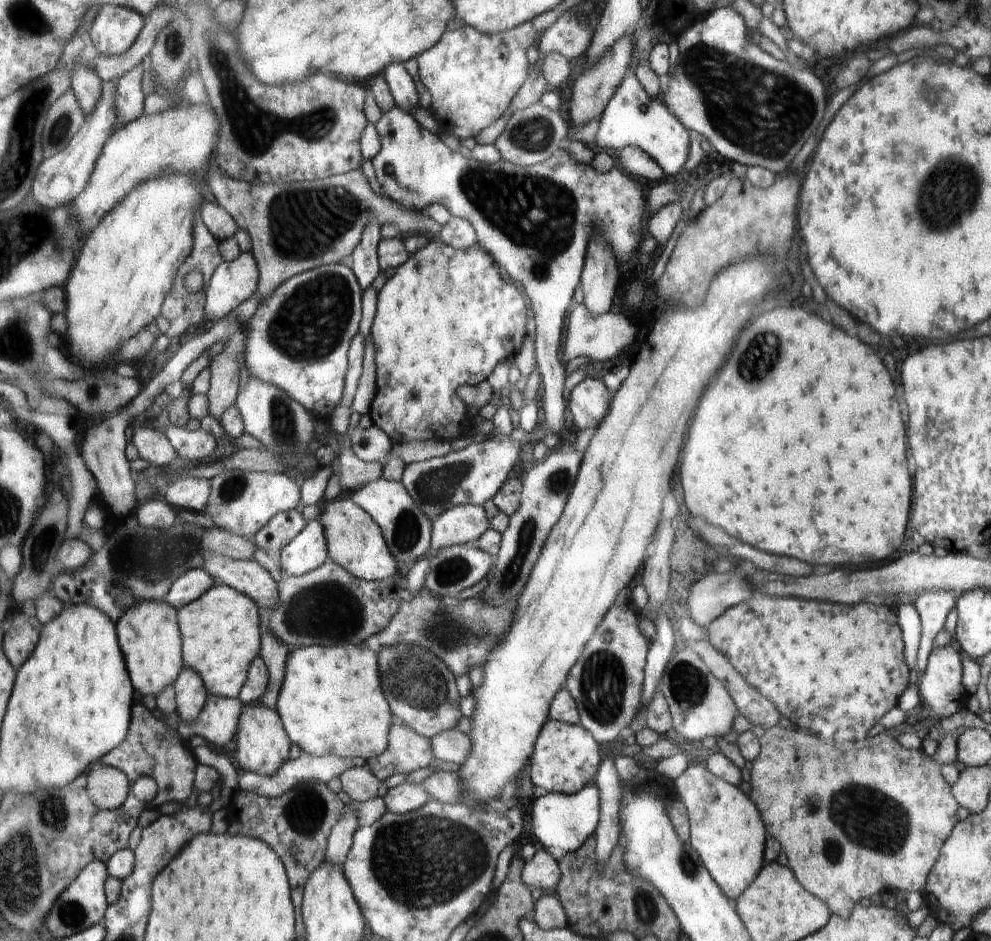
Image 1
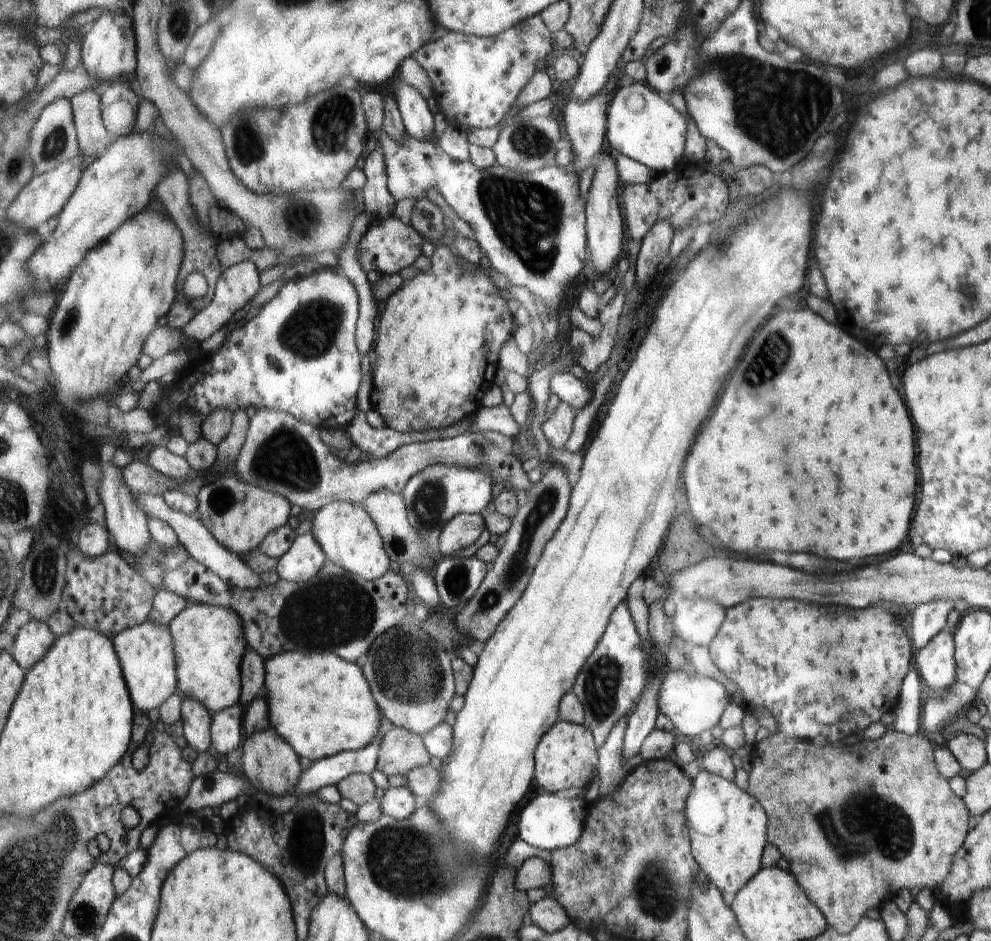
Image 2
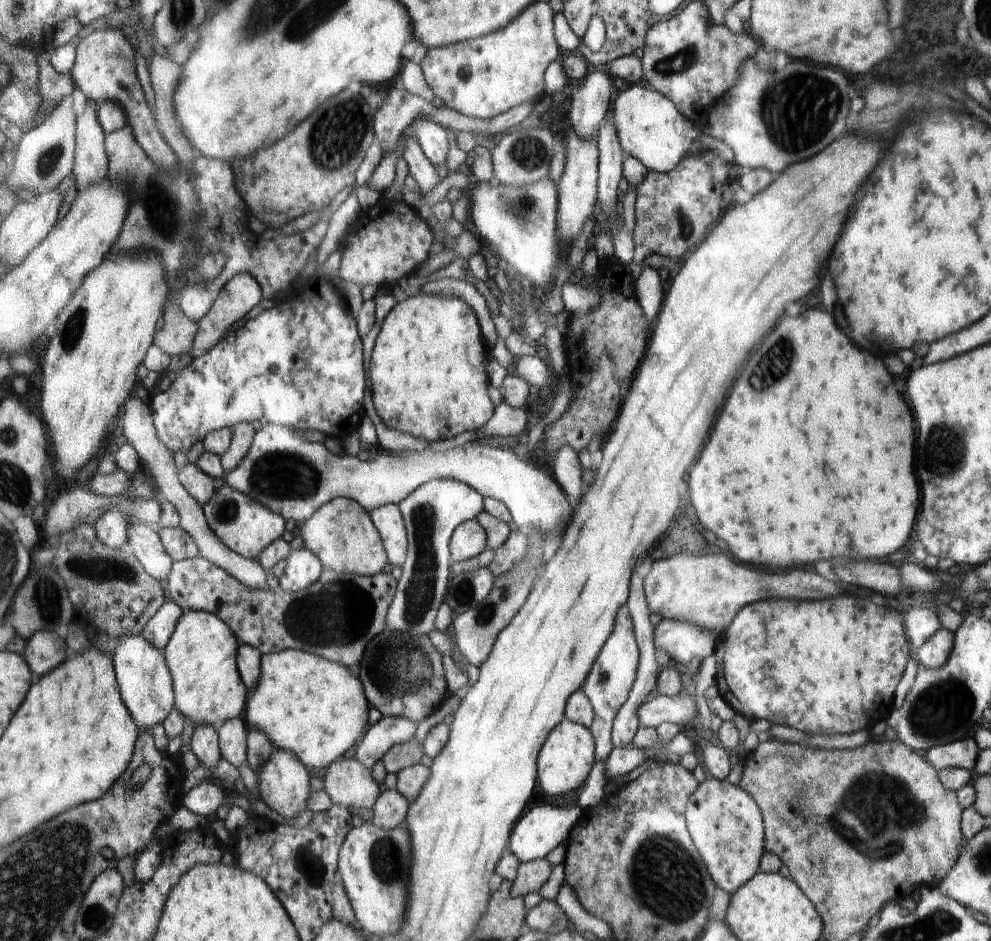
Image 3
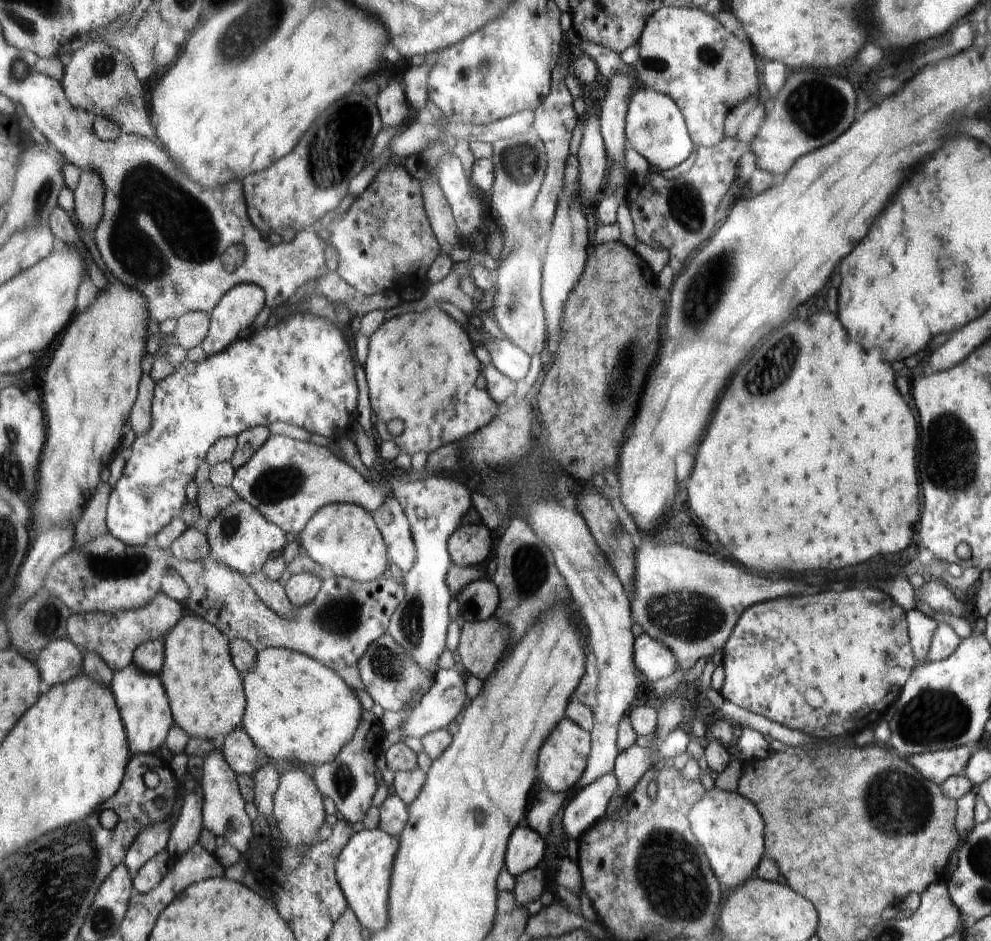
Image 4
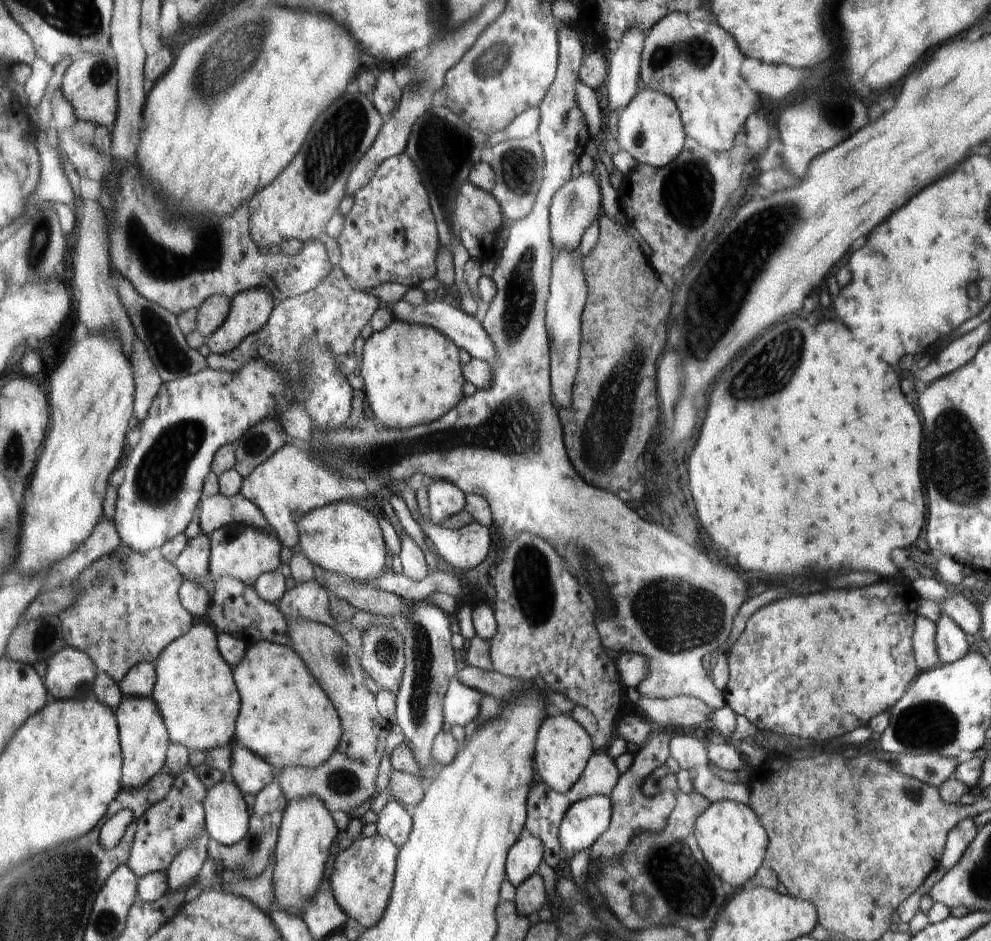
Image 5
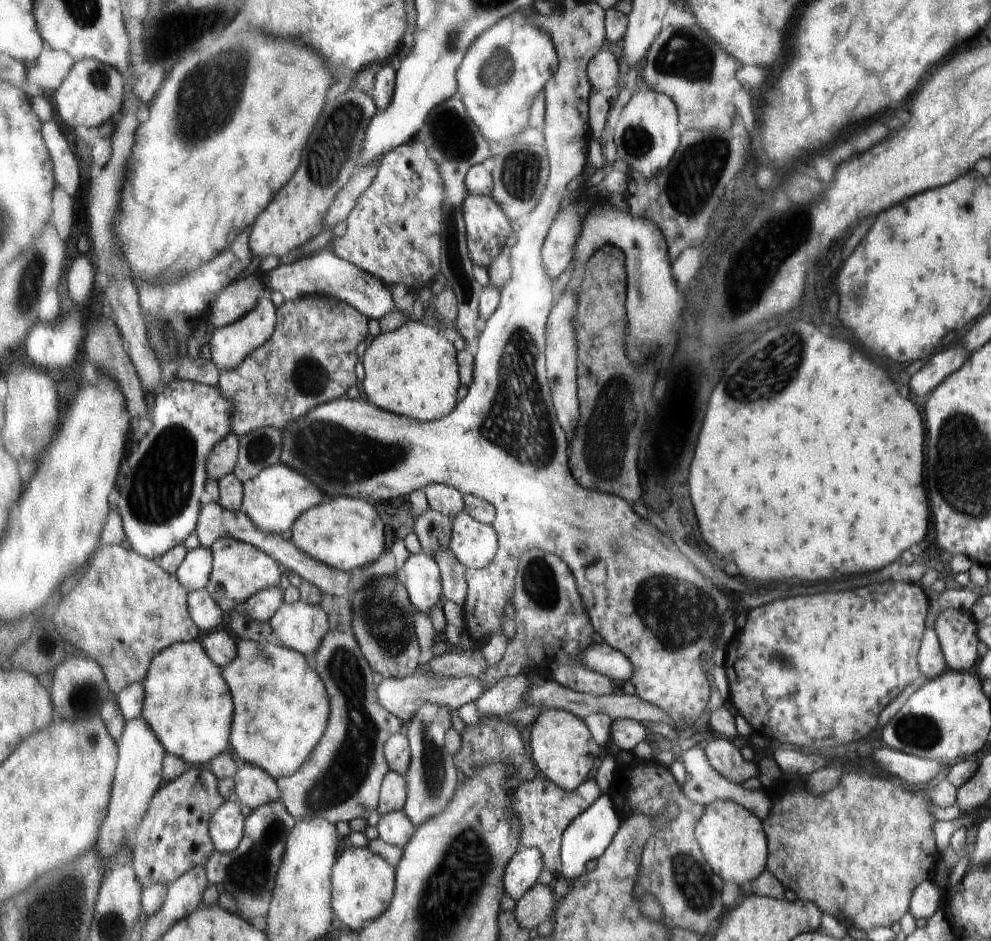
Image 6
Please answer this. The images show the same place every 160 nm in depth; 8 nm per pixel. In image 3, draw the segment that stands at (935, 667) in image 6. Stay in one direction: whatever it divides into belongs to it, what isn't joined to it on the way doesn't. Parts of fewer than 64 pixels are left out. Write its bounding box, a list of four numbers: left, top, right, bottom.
[905,608,941,652]

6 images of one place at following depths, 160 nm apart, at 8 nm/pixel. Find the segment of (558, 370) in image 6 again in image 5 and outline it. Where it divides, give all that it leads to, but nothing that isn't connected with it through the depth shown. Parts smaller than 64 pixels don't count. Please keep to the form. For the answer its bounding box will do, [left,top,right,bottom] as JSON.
[546,249,587,408]

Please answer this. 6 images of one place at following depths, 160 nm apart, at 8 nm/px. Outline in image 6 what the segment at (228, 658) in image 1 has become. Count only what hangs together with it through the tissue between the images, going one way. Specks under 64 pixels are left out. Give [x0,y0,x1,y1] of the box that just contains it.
[141,638,233,767]

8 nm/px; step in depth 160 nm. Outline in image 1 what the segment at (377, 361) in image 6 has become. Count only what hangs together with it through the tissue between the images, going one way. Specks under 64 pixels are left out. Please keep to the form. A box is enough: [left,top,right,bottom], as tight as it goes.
[369,239,528,443]

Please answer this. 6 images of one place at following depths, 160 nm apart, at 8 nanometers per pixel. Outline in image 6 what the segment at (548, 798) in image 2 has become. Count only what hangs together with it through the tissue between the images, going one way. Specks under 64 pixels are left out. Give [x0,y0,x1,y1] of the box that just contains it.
[505,848,544,901]

